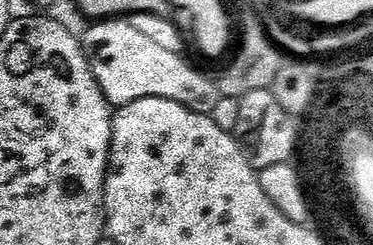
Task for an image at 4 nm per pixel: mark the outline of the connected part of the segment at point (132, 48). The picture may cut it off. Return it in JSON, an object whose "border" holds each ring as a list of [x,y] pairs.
{"border":[[[107,18],[91,23],[84,35],[86,57],[90,59],[90,69],[104,90],[106,101],[112,106],[131,104],[140,98],[168,98],[180,102],[194,112],[210,113],[216,110],[219,98],[218,85],[202,72],[197,72],[182,56],[177,56],[170,48],[165,48],[158,40],[153,40],[146,32],[126,18]]]}

